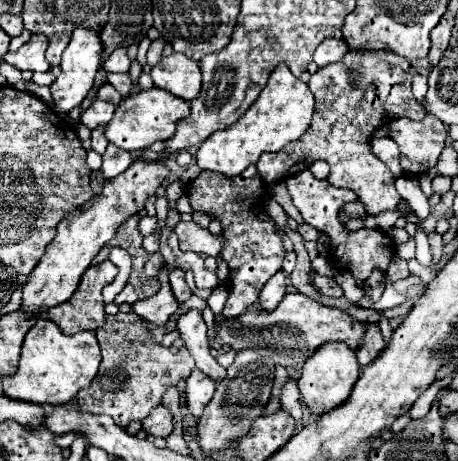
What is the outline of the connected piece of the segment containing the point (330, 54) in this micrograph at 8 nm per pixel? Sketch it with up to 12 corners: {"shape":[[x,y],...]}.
{"shape":[[324,39],[314,51],[314,63],[324,67],[348,53],[344,39]]}

